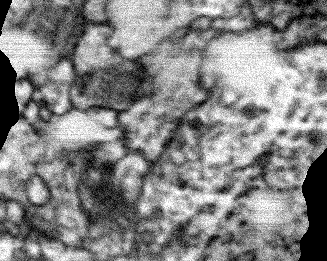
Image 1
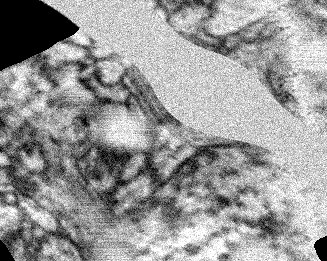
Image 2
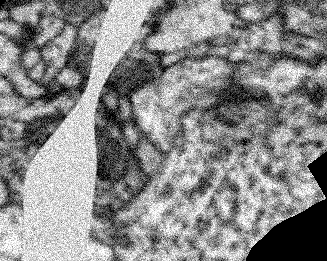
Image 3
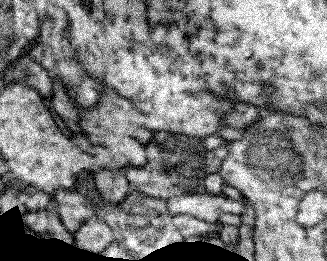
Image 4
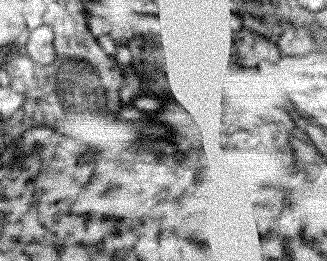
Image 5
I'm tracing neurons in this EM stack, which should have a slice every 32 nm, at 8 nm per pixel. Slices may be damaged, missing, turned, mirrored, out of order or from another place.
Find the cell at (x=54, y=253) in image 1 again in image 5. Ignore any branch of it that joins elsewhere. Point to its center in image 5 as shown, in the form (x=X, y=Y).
(x=8, y=103)

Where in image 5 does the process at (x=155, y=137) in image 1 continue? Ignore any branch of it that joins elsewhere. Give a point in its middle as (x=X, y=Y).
(x=256, y=124)

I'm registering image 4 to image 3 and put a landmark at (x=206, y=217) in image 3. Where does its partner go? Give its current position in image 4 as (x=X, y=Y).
(x=221, y=54)

